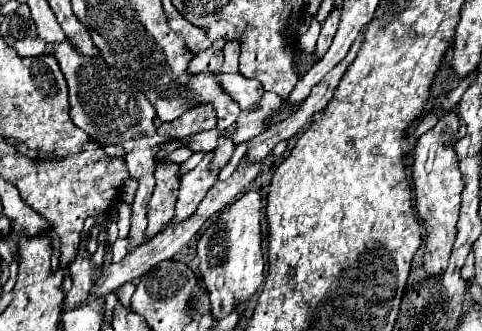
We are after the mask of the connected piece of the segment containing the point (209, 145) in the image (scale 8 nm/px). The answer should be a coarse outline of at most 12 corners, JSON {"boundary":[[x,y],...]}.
{"boundary":[[217,130],[185,138],[193,152],[209,152],[217,146]]}

